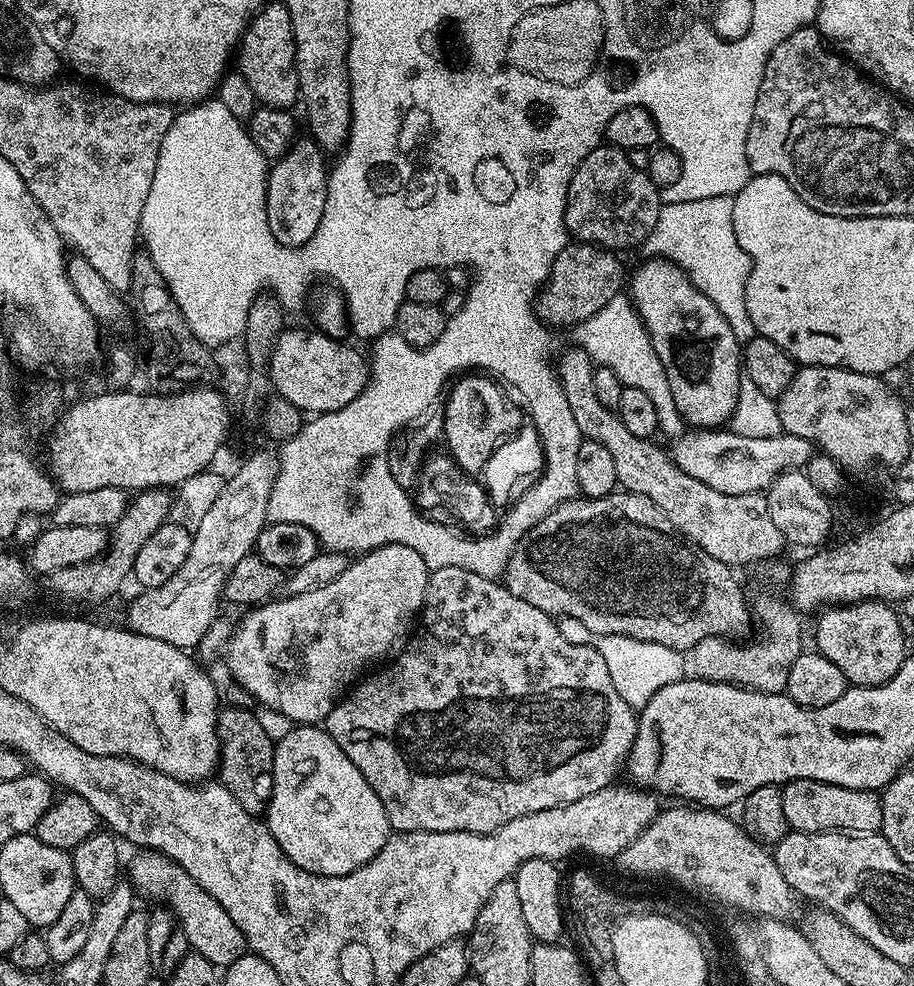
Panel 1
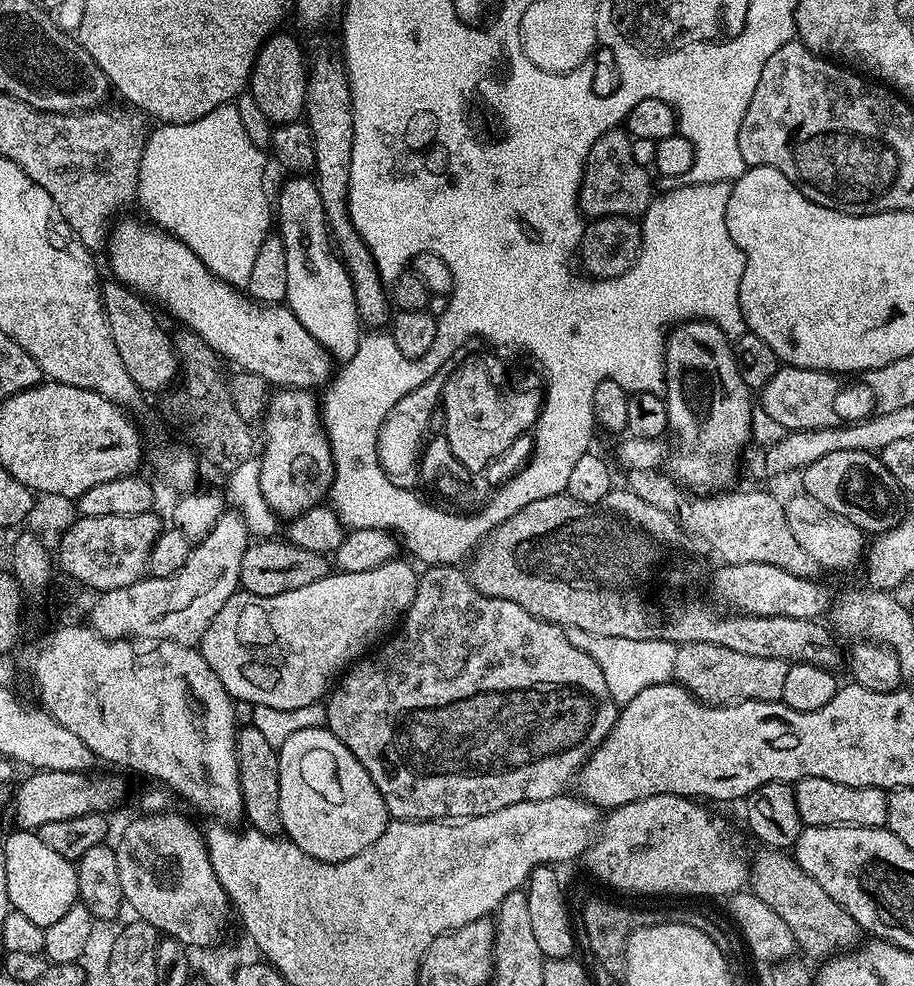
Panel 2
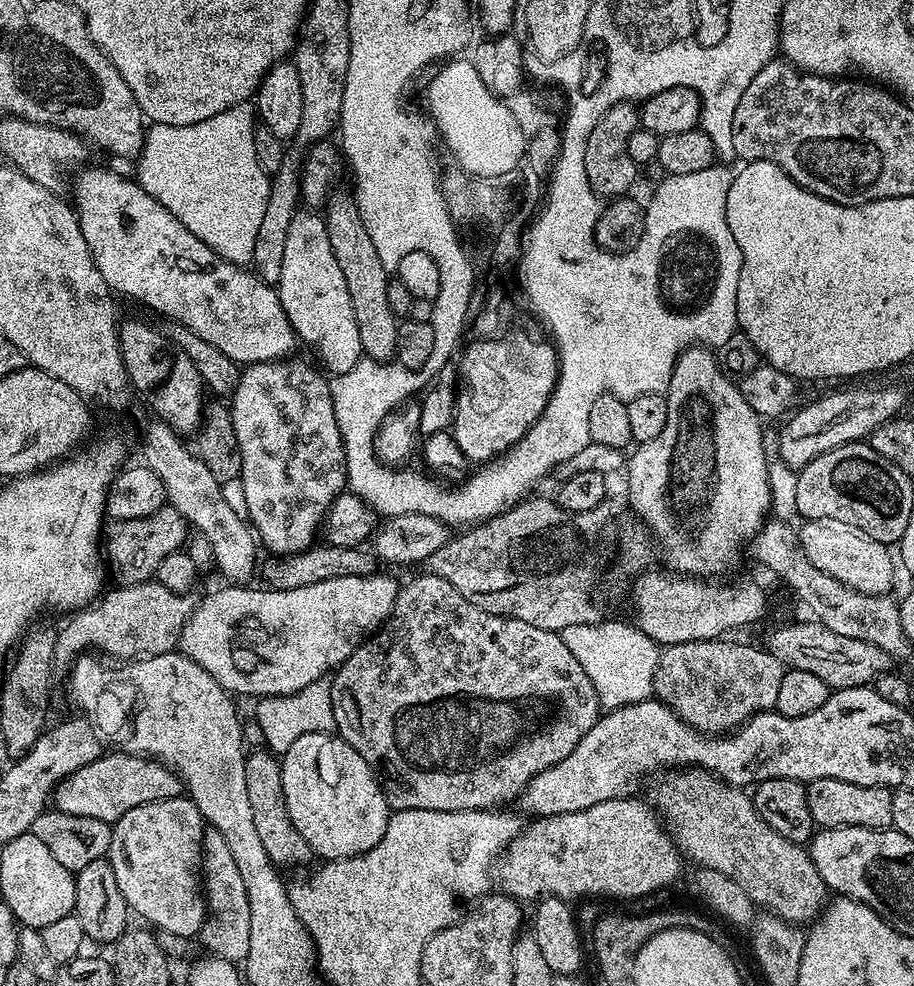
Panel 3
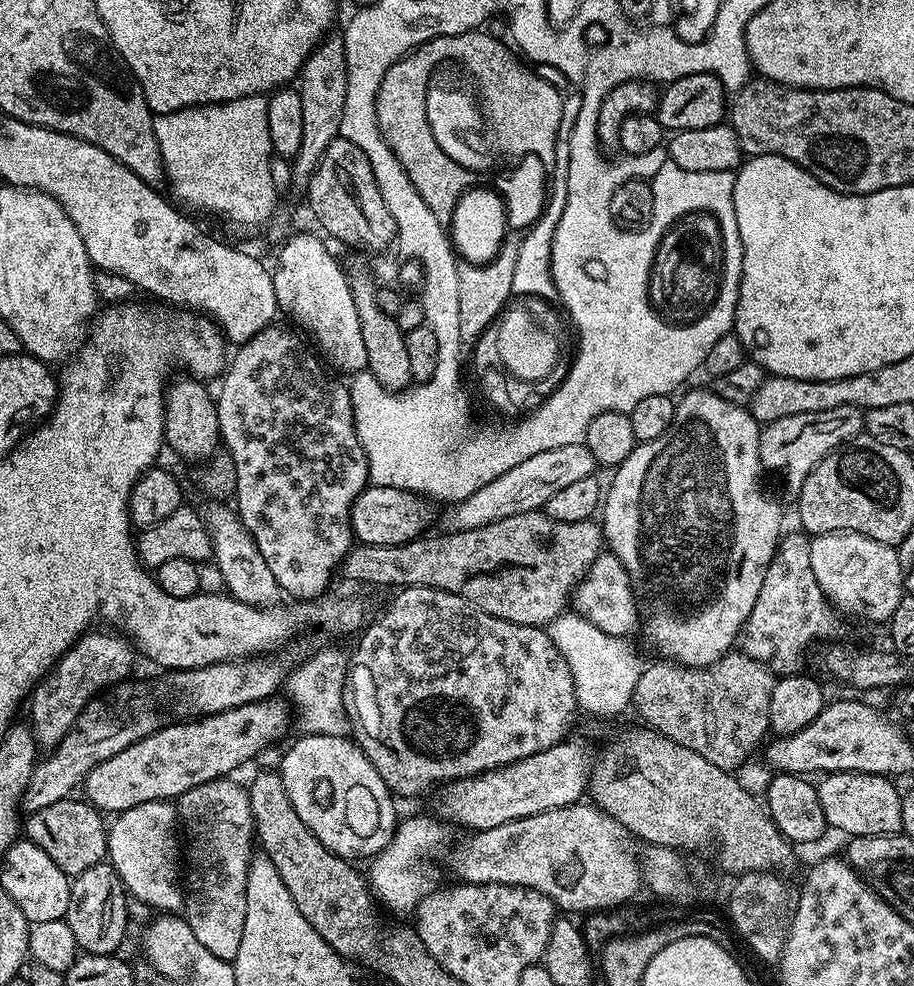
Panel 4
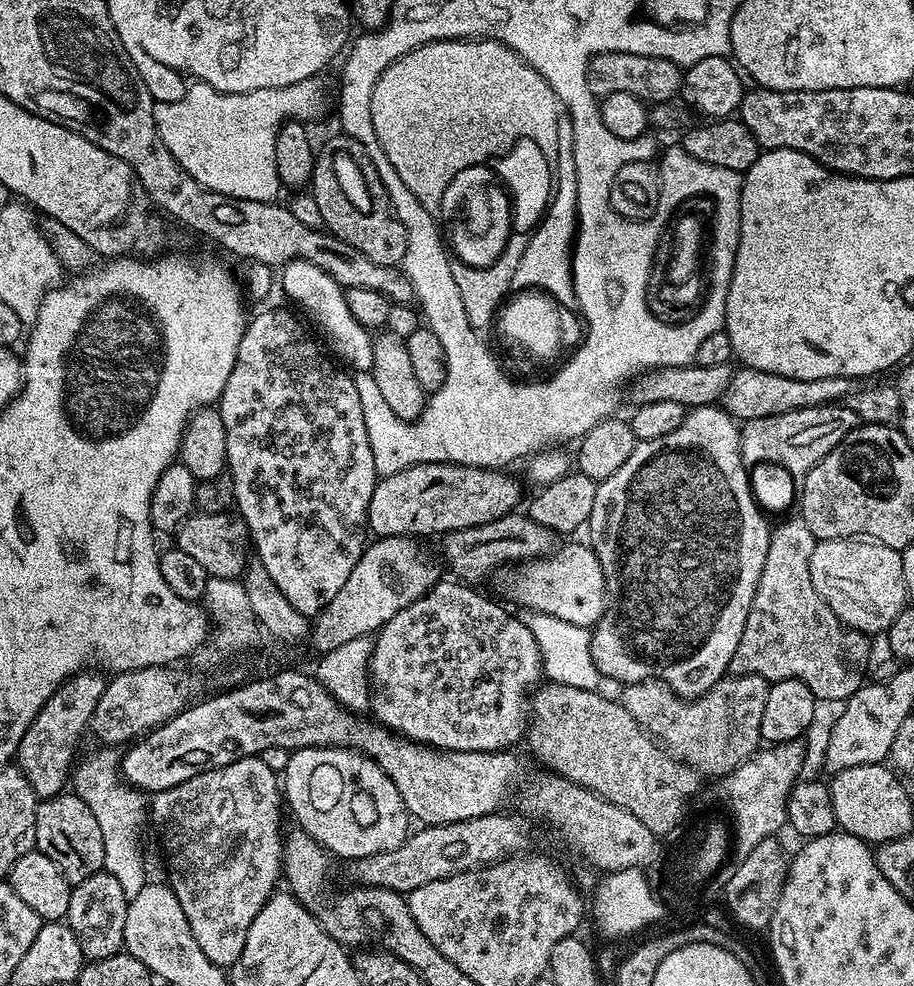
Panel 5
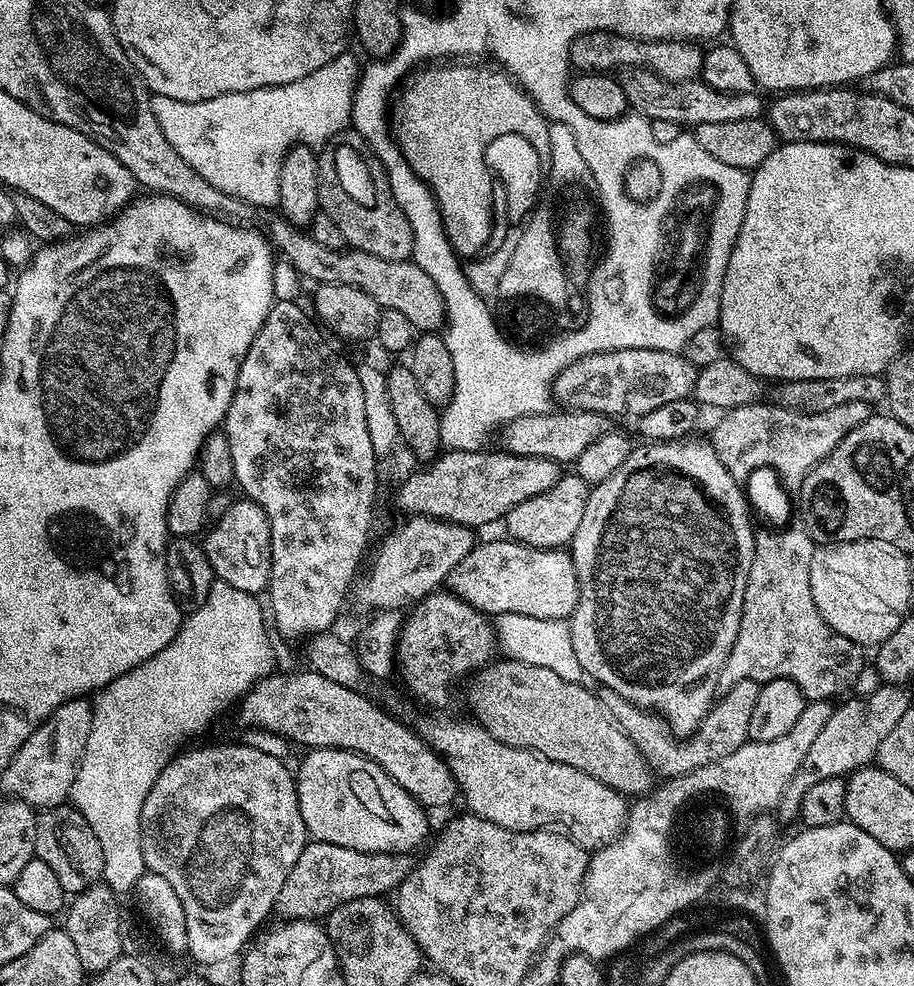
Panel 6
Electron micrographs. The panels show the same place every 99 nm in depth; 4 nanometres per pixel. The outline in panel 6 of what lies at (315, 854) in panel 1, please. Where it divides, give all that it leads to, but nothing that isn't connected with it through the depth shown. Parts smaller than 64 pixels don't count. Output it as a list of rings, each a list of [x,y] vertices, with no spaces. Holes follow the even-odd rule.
[[[313,748],[307,753],[308,757],[300,764],[300,769],[295,769],[296,789],[298,790],[298,806],[302,810],[302,822],[306,822],[306,830],[312,840],[321,840],[322,842],[330,842],[338,846],[346,846],[350,850],[358,850],[359,852],[406,852],[411,853],[412,848],[416,848],[424,840],[424,835],[428,832],[428,816],[429,813],[409,794],[406,790],[402,790],[402,786],[398,786],[398,782],[394,782],[394,778],[390,778],[390,774],[386,774],[386,770],[382,770],[372,760],[367,760],[365,756],[359,756],[356,752],[347,752],[346,750],[338,750],[337,748]]]

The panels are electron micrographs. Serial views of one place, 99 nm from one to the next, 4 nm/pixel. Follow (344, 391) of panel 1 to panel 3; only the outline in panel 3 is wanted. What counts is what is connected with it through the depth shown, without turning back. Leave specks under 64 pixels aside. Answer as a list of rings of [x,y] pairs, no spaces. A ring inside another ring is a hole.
[[[84,166],[79,169],[79,172],[81,172],[80,177],[76,180],[74,211],[80,217],[80,229],[90,246],[90,254],[98,266],[98,274],[102,274],[102,278],[113,293],[120,295],[121,292],[122,295],[129,296],[130,299],[137,300],[140,304],[145,304],[150,311],[157,312],[158,317],[176,320],[178,323],[189,327],[194,334],[198,334],[198,337],[205,339],[206,342],[210,342],[210,345],[216,346],[222,354],[232,359],[236,365],[261,364],[267,360],[282,360],[293,355],[292,347],[297,347],[298,344],[296,332],[286,318],[286,310],[282,310],[280,293],[273,285],[267,284],[259,276],[249,271],[247,267],[232,264],[214,250],[210,250],[210,246],[206,246],[206,242],[202,242],[202,238],[198,238],[190,230],[186,230],[186,226],[182,226],[182,222],[178,222],[178,218],[174,218],[174,214],[170,214],[170,210],[166,210],[166,206],[162,206],[162,202],[150,198],[150,194],[146,194],[146,190],[142,190],[142,186],[135,179],[129,178],[127,180],[122,173],[115,172],[112,168],[88,167]]]

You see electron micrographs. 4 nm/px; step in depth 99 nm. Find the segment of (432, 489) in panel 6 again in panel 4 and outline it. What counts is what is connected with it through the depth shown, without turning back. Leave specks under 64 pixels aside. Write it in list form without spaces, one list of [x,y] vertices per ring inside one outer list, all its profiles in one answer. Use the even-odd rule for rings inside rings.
[[[369,483],[367,488],[354,498],[350,510],[352,535],[359,543],[370,546],[398,546],[417,539],[425,531],[428,523],[433,523],[433,505],[425,497],[408,492],[405,488],[378,486]]]

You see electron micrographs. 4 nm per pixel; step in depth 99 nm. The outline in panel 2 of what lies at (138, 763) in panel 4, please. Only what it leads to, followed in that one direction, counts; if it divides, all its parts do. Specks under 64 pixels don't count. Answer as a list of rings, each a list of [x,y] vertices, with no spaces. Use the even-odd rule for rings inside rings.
[[[36,770],[31,774],[28,774],[28,777],[25,778],[24,781],[21,782],[20,785],[17,786],[16,792],[14,788],[14,795],[10,800],[10,813],[12,812],[12,816],[16,819],[15,827],[20,830],[35,830],[37,828],[41,828],[42,826],[46,826],[46,822],[66,822],[66,818],[78,818],[82,814],[90,814],[91,812],[103,812],[105,814],[111,813],[111,808],[115,806],[116,803],[119,802],[124,796],[124,790],[122,788],[122,784],[118,777],[112,776],[109,780],[104,776],[96,776],[92,777],[92,774],[88,772],[63,772],[62,770]]]

